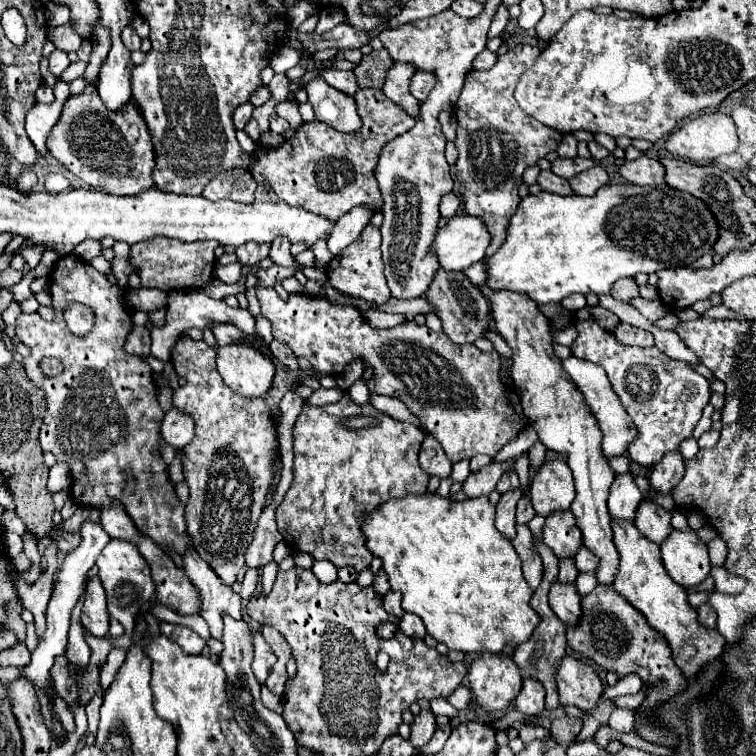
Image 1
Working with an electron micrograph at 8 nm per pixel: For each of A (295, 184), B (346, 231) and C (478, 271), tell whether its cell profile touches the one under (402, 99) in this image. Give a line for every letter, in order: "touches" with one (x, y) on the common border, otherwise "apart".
A: touches (397, 105)
B: apart
C: apart

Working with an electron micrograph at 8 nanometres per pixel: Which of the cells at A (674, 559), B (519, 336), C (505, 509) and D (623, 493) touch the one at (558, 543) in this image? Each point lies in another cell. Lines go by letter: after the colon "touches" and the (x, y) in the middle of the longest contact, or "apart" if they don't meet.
A: apart
B: touches (576, 524)
C: apart
D: apart

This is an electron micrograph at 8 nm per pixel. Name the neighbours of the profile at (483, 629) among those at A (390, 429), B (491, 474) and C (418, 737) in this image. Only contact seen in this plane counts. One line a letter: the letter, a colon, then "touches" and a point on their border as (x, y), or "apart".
A: touches (376, 510)
B: touches (478, 496)
C: apart

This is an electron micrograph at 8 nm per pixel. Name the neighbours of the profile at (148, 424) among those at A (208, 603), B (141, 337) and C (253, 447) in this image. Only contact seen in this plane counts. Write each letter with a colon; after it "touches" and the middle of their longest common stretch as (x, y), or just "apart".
A: touches (187, 551)
B: touches (124, 345)
C: touches (187, 526)

